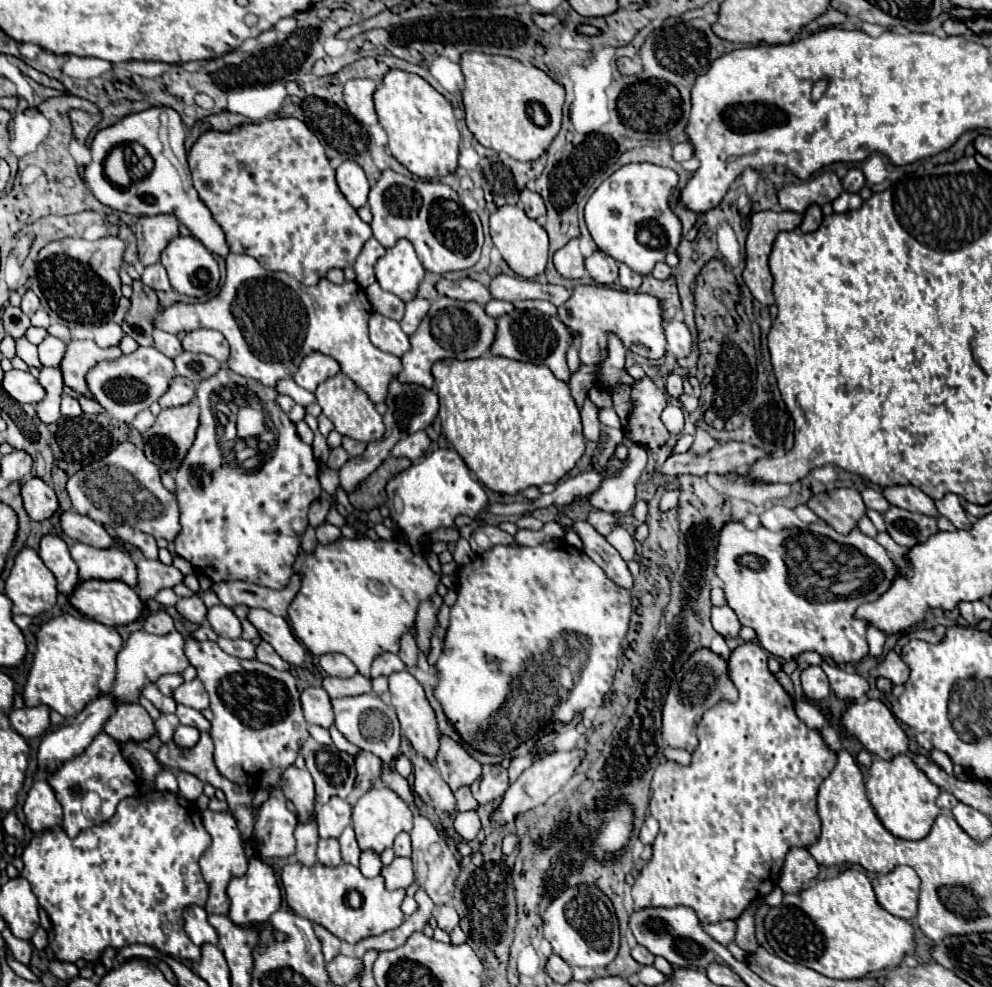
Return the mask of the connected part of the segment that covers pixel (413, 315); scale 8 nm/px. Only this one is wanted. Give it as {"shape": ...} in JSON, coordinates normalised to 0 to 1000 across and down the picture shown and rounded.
{"shape":[[[417,302],[417,304],[413,304],[413,306],[409,308],[409,318],[407,318],[403,330],[405,330],[405,334],[407,334],[411,340],[419,336],[423,324],[425,324],[425,322],[429,320],[429,316],[431,316],[431,310],[433,310],[433,306],[427,304],[427,302]]]}

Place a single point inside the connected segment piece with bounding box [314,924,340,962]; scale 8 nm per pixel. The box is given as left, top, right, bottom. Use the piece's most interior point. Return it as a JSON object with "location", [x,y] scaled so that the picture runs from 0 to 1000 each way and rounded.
{"location":[333,956]}

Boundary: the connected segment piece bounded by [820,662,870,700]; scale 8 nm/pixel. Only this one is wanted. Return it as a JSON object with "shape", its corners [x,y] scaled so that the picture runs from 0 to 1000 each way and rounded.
{"shape":[[[829,672],[827,677],[833,681],[835,689],[837,689],[837,697],[841,699],[841,703],[847,709],[869,709],[875,703],[875,687],[863,683],[863,681],[853,681],[845,675],[837,675],[837,673]]]}

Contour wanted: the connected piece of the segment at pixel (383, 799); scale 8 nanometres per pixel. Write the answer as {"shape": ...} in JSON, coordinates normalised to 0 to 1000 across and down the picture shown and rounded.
{"shape":[[[381,794],[377,798],[373,798],[359,815],[357,815],[357,823],[355,823],[355,833],[357,833],[357,841],[359,841],[359,851],[363,855],[365,861],[379,861],[385,863],[389,859],[395,857],[397,849],[403,843],[413,843],[415,841],[415,823],[409,817],[409,813],[397,804],[391,796]]]}

